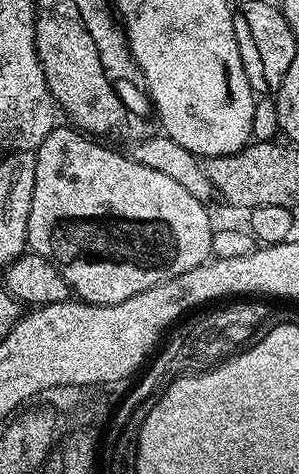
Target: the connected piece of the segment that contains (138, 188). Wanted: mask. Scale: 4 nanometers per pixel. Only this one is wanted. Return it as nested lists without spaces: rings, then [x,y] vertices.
[[[53,127],[46,141],[35,150],[28,247],[55,265],[58,273],[66,277],[77,300],[114,305],[208,262],[212,255],[214,224],[204,208],[207,206],[198,197],[186,193],[166,173],[158,173],[158,169],[150,169],[127,154],[119,155],[103,147],[108,146],[103,142],[68,127]]]

